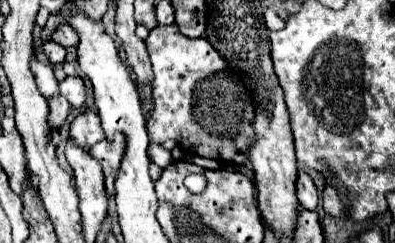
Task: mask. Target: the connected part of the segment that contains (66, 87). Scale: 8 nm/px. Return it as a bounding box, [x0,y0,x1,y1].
[59,75,85,107]

